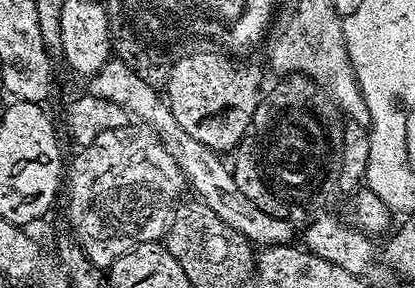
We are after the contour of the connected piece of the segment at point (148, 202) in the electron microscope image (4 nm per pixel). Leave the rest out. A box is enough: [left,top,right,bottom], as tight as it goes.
[63,123,187,270]

